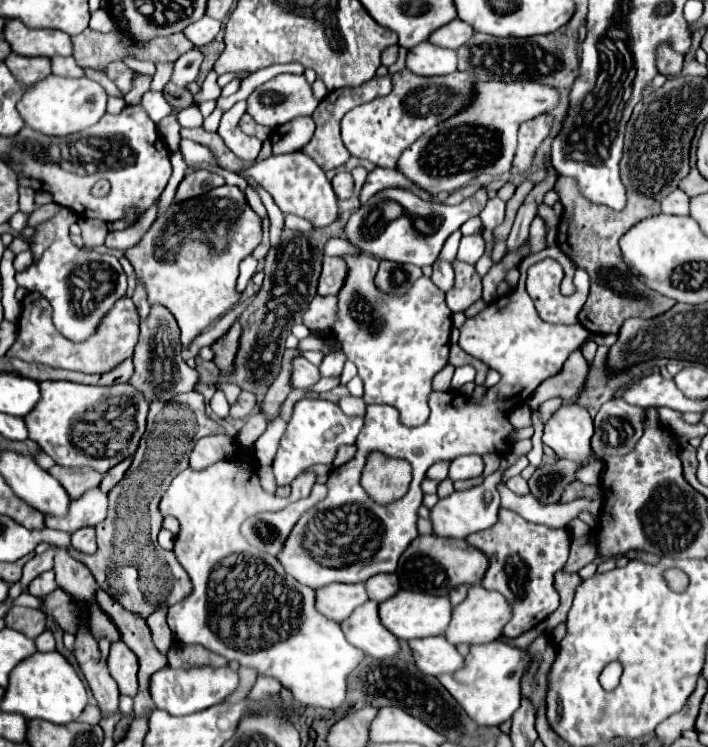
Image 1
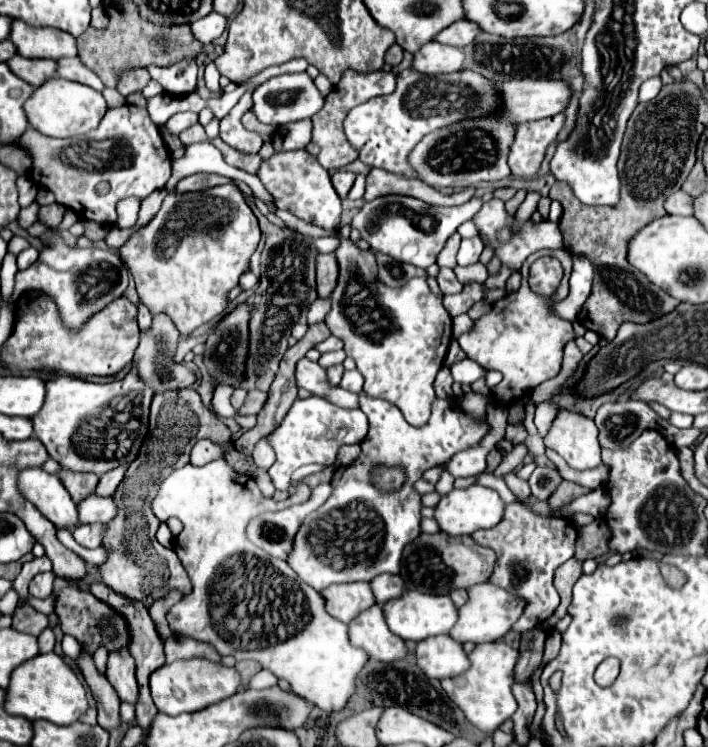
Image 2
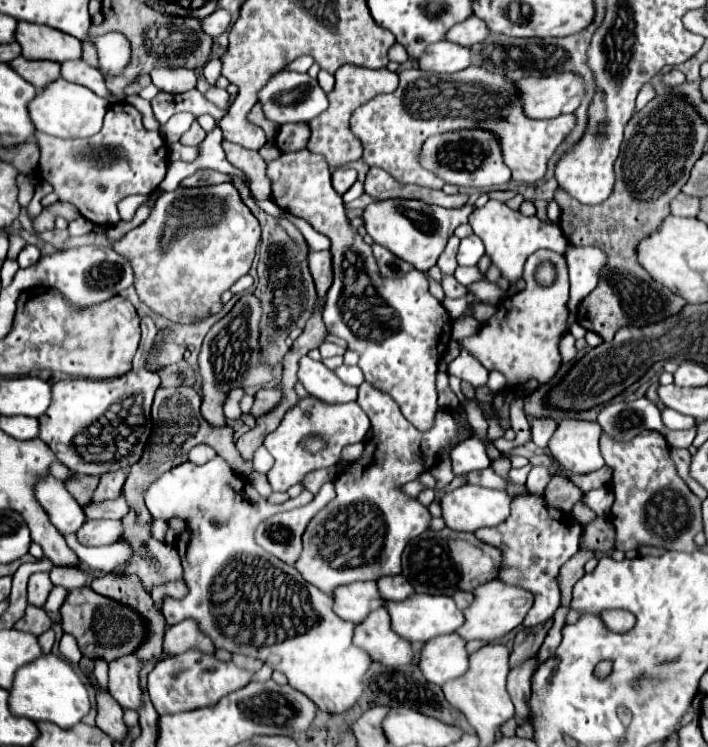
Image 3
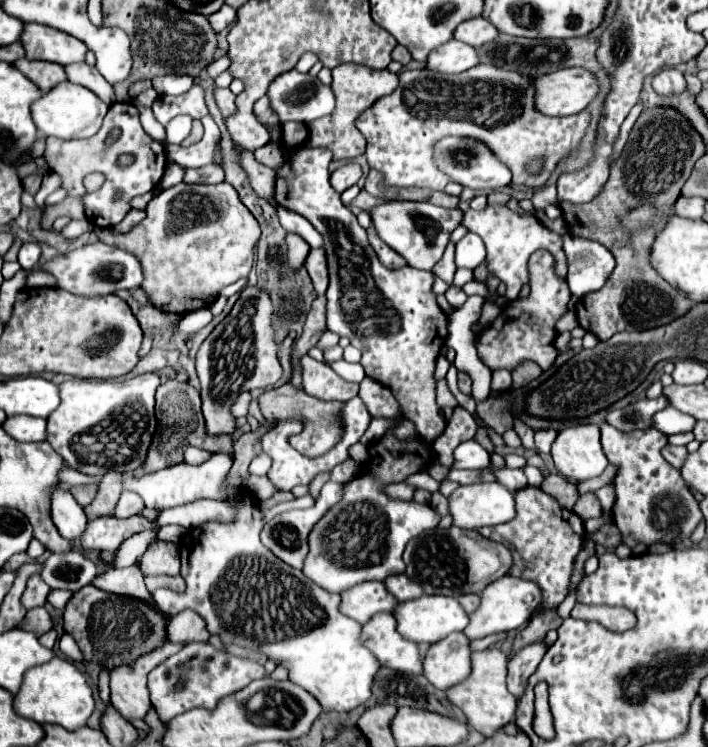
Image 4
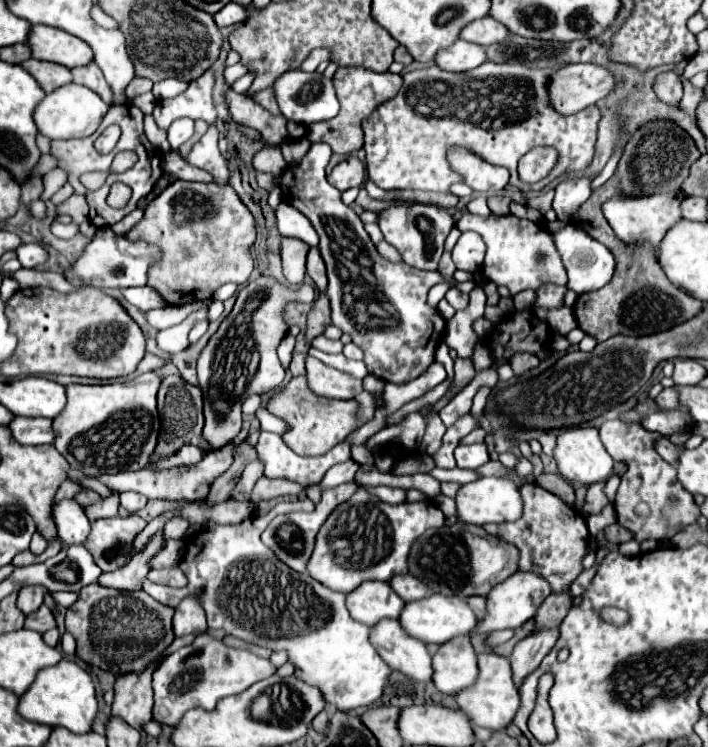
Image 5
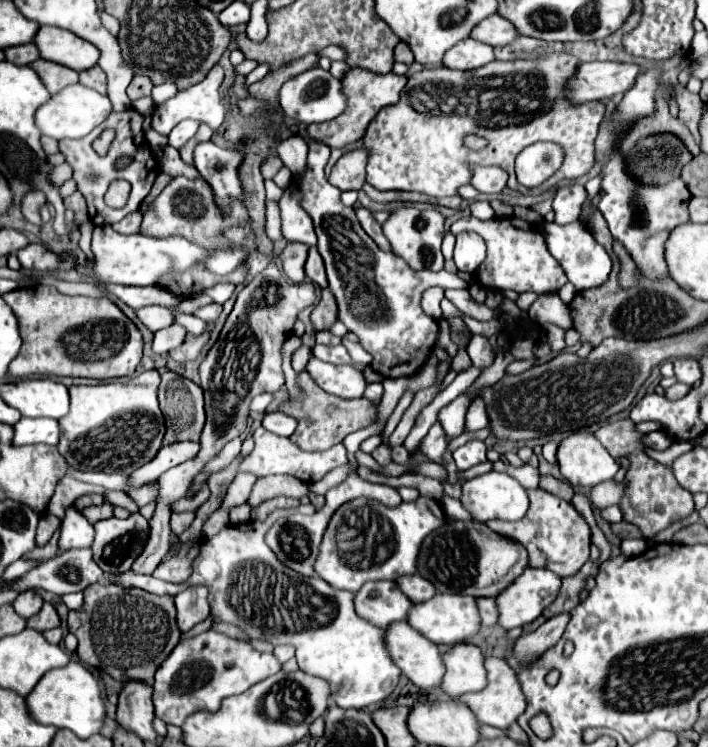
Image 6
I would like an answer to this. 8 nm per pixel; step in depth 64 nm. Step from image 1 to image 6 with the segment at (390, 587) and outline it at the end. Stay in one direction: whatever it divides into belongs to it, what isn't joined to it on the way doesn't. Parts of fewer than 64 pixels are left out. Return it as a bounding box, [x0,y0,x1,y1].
[396,574,436,602]

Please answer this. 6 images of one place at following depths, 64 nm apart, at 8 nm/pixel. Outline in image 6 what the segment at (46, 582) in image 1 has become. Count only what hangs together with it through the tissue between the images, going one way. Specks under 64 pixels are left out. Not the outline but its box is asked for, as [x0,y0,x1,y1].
[12,590,42,618]

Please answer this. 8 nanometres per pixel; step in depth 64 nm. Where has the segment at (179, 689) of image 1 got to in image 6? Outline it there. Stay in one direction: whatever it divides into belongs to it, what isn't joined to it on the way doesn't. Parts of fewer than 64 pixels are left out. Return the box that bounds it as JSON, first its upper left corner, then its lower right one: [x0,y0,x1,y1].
[154,630,280,726]

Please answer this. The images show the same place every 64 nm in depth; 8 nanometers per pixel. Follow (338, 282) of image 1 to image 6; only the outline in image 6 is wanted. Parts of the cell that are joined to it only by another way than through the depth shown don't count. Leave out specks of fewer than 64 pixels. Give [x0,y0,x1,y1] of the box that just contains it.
[306,248,328,288]

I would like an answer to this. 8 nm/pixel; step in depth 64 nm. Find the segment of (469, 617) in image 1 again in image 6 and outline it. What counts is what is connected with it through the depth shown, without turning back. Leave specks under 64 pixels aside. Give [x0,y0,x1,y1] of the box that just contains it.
[494,568,562,630]

